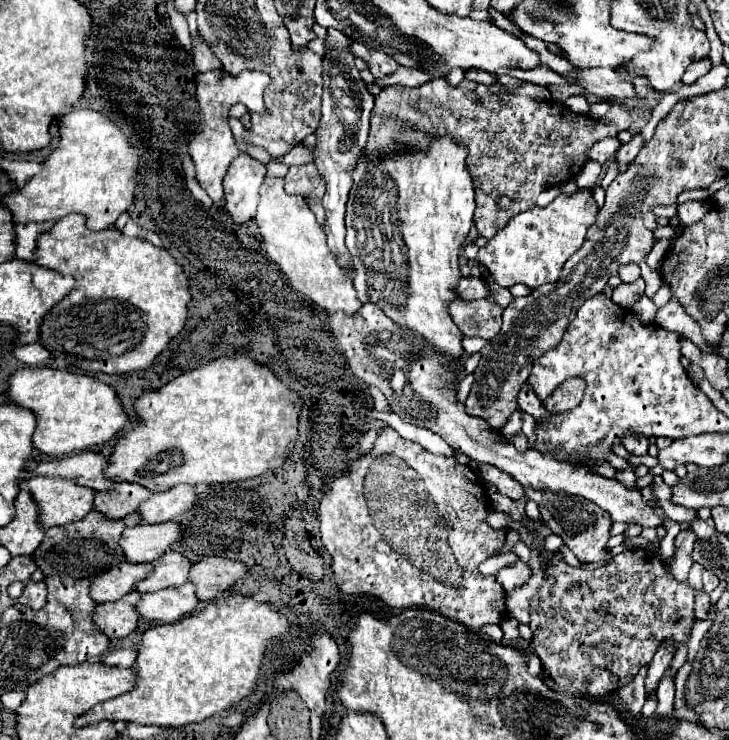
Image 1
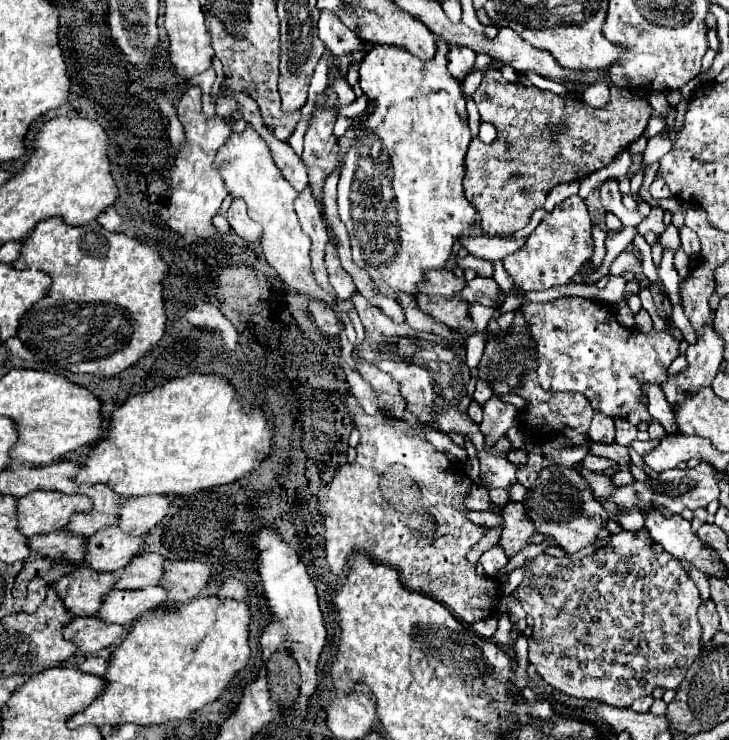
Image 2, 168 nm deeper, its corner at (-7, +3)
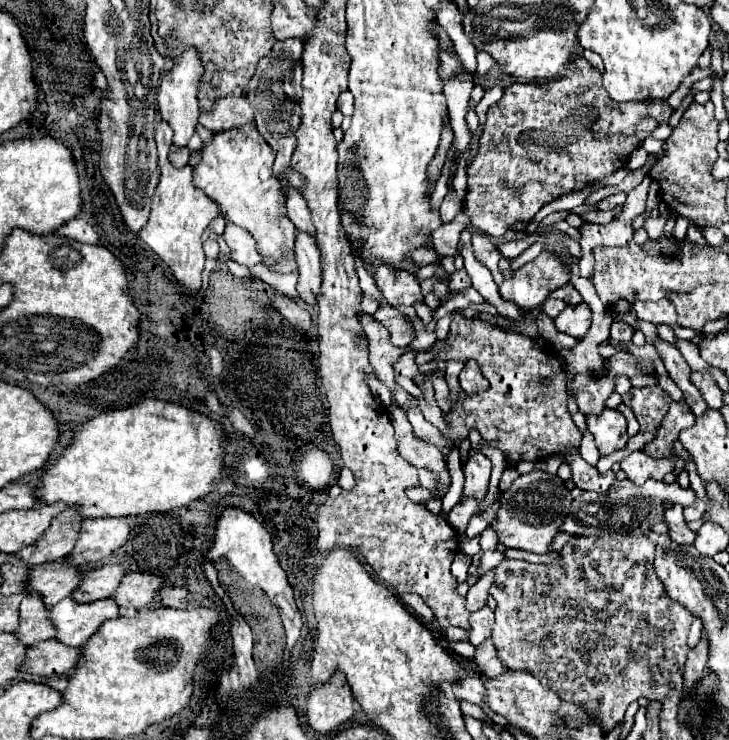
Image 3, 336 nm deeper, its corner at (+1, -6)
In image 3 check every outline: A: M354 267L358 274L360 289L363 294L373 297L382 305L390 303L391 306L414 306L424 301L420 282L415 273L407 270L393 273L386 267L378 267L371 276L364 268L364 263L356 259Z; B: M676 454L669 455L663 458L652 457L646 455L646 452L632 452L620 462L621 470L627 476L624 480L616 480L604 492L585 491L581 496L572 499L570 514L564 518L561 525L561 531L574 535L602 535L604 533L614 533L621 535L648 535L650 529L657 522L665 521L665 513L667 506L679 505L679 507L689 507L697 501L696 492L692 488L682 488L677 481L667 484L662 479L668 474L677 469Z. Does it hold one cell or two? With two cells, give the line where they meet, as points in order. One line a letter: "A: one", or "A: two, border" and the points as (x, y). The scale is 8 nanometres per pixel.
A: two, border (373, 276), (374, 282), (388, 302)
B: two, border (626, 477), (638, 485), (649, 478), (661, 480)

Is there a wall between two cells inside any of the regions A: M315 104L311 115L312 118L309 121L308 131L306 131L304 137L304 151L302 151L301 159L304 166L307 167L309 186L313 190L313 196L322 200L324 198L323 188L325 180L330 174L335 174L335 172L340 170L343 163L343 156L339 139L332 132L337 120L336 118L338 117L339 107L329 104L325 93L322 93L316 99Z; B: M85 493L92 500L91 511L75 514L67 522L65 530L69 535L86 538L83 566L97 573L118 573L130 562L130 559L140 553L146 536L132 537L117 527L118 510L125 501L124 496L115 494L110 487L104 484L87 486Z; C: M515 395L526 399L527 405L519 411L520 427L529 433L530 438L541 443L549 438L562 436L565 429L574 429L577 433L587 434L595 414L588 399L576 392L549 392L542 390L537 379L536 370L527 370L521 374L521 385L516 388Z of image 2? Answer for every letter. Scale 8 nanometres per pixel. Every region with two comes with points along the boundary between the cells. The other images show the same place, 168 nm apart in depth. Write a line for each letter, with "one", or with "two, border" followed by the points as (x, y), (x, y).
A: one
B: two, border (116, 526), (104, 526), (86, 538)
C: one

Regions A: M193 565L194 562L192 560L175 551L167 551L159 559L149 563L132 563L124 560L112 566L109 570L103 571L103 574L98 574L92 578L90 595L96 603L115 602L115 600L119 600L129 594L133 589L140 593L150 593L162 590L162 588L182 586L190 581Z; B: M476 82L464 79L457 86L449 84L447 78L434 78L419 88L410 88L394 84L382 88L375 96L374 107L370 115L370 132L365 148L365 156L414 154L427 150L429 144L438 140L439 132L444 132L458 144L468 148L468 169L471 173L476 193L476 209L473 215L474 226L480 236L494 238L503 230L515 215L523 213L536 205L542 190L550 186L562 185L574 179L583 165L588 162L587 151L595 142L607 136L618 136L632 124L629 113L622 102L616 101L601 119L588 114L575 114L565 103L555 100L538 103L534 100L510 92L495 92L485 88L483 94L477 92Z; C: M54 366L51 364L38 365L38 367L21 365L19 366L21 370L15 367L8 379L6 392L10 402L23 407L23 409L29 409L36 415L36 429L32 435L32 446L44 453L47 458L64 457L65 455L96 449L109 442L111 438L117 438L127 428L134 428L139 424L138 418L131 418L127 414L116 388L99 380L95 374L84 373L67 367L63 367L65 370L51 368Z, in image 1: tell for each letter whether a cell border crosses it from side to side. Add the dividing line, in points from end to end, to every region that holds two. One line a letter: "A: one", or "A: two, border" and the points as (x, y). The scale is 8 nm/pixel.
A: two, border (152, 562), (150, 573), (135, 588)
B: one
C: one

